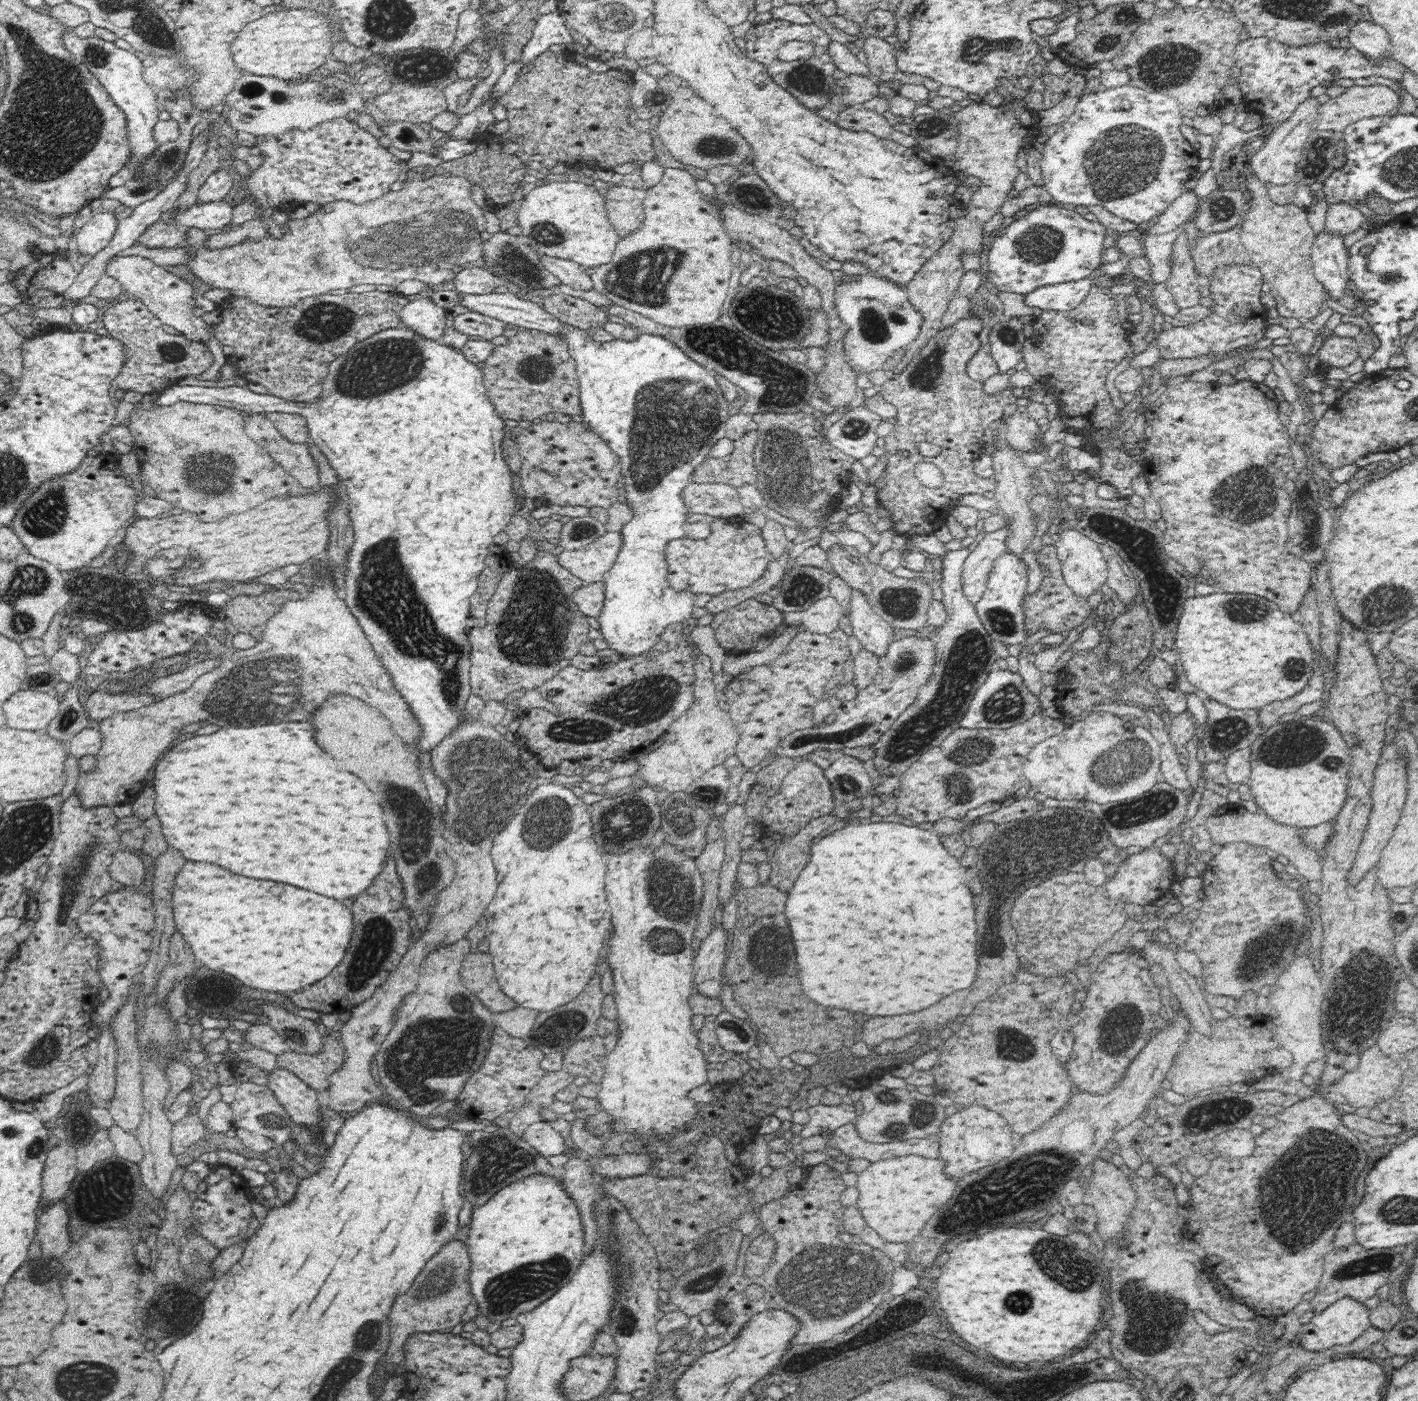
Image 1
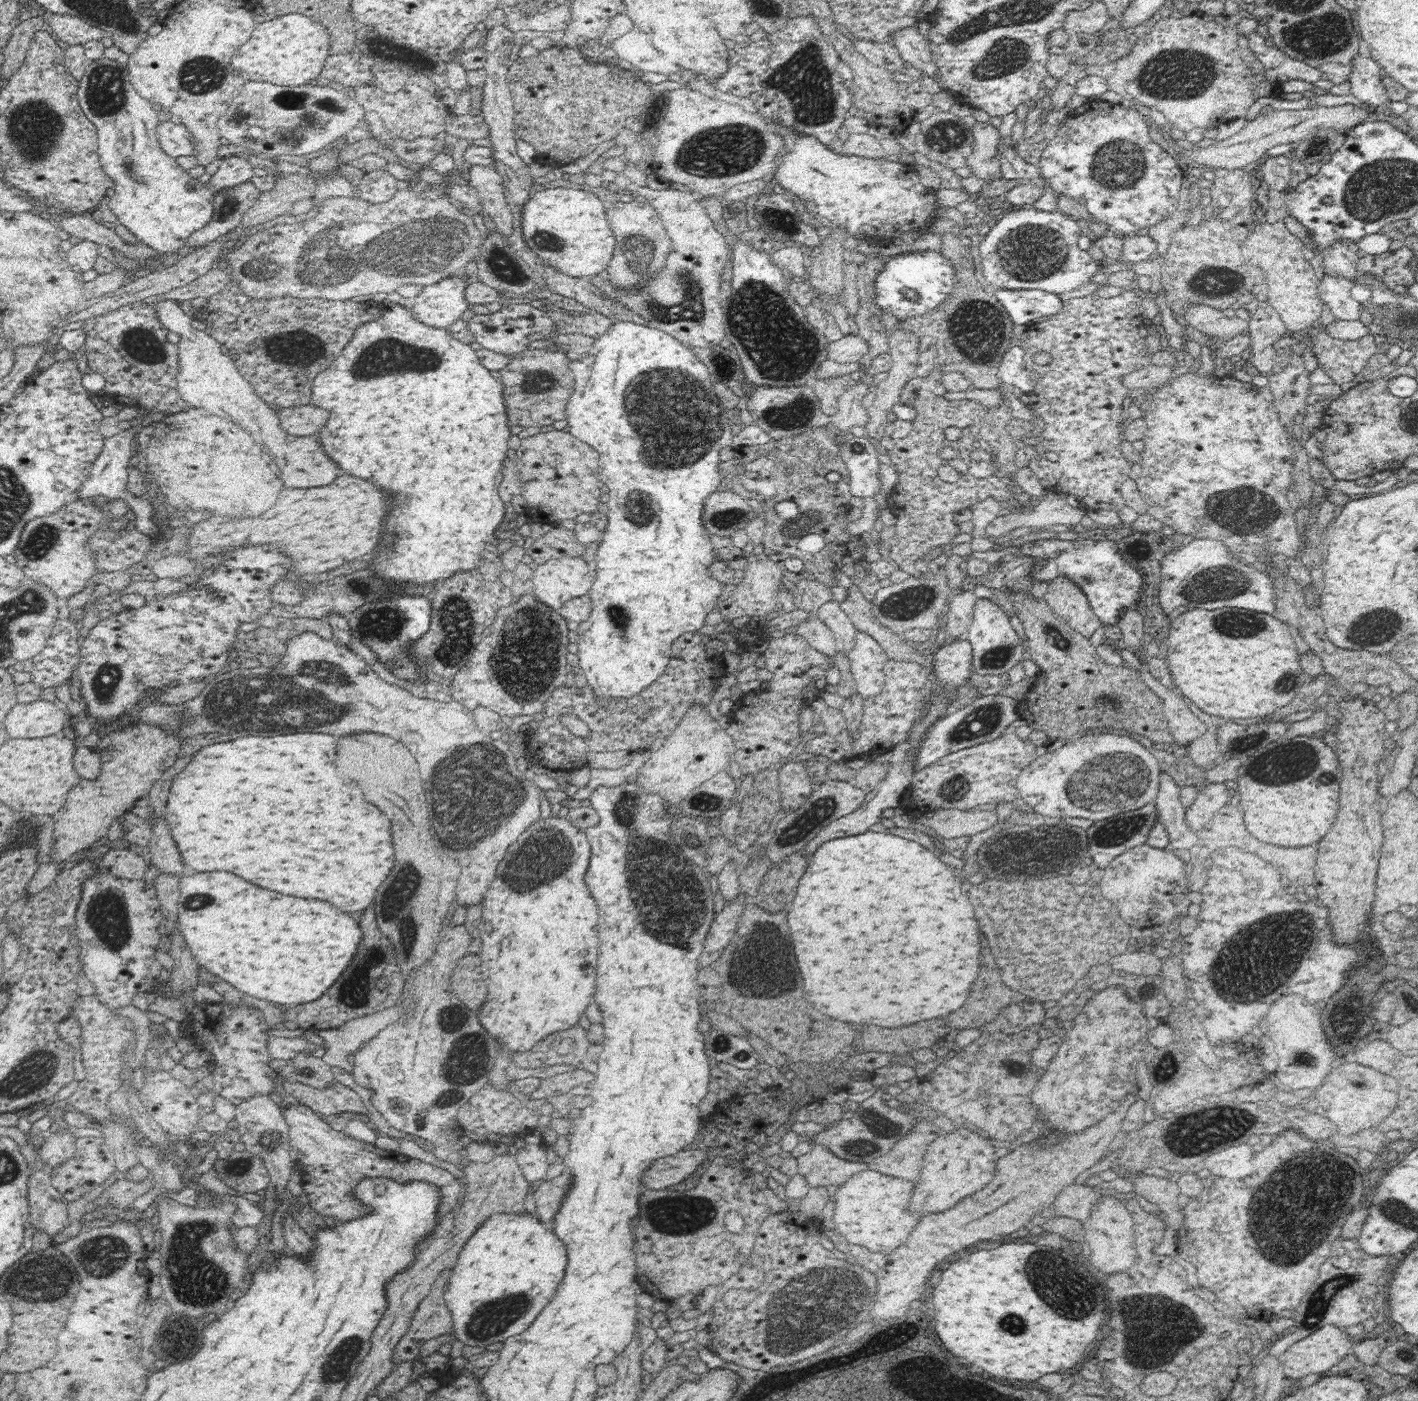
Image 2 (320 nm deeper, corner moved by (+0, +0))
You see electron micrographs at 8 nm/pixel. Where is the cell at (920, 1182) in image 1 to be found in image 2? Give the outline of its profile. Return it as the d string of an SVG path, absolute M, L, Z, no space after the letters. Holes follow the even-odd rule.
M866 1169L850 1176L832 1196L835 1239L845 1239L849 1244L864 1246L872 1252L888 1252L898 1248L918 1224L918 1214L908 1212L914 1182L884 1176Z

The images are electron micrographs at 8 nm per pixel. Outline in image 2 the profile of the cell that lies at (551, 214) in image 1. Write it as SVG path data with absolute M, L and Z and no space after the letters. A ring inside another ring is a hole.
M586 187L548 188L533 194L523 205L522 211L523 238L528 246L542 260L546 260L548 266L558 268L562 274L580 278L604 272L610 264L610 258L614 256L614 233L606 222L606 210L600 202L600 195L599 191ZM550 236L558 240L558 246L554 246L554 250L550 250Z

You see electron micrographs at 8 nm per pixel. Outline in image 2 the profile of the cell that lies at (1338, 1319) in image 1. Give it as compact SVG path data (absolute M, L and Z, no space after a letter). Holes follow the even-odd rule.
M1332 1324L1319 1328L1280 1354L1285 1378L1297 1384L1310 1374L1326 1376L1328 1370L1350 1354L1354 1341L1345 1330Z

